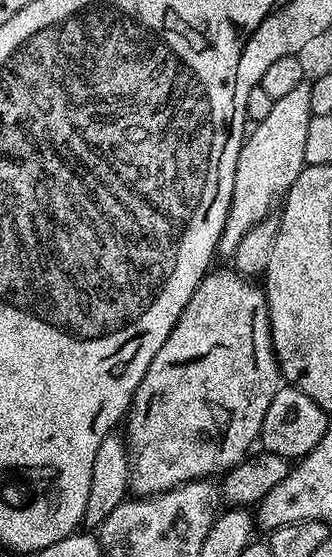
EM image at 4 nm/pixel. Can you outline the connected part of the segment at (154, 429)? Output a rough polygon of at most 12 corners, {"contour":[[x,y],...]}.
{"contour":[[209,270],[127,409],[133,496],[244,462],[282,376]]}

